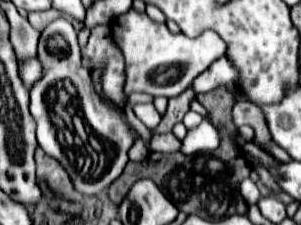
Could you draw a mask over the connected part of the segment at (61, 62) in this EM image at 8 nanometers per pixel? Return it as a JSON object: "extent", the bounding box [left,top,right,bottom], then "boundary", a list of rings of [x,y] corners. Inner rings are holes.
{"extent":[30,18,134,196],"boundary":[[[56,18],[42,30],[40,42],[38,42],[38,56],[40,56],[42,66],[46,66],[46,74],[38,82],[38,86],[34,86],[30,90],[30,112],[36,120],[36,140],[42,146],[42,150],[64,166],[64,170],[70,174],[70,180],[72,180],[76,192],[80,192],[84,196],[94,196],[94,194],[100,194],[102,190],[106,190],[122,174],[122,170],[128,162],[128,150],[134,144],[134,132],[128,126],[128,122],[124,120],[124,116],[120,116],[118,112],[108,108],[96,94],[90,72],[86,68],[82,68],[82,64],[80,64],[80,48],[78,48],[76,36],[78,34],[76,34],[72,22],[66,18]],[[54,34],[60,34],[66,42],[62,46],[64,56],[56,56],[48,50],[48,40]],[[54,108],[58,108],[58,110],[60,108],[62,110],[78,108],[78,138],[74,138],[70,142],[70,146],[72,146],[70,152],[64,150],[64,146],[58,138],[58,128],[52,120]]]}

